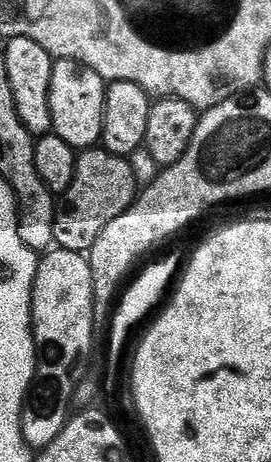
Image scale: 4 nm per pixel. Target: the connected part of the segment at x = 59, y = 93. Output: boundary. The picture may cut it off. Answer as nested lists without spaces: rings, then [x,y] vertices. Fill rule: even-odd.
[[[75,60],[57,61],[52,70],[50,87],[53,135],[64,138],[64,142],[68,142],[68,146],[72,146],[75,150],[95,147],[102,139],[106,86],[107,81],[88,66]]]

